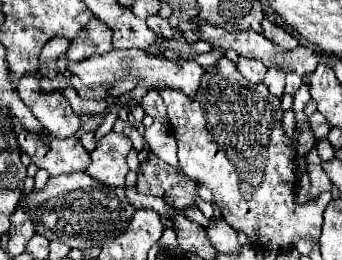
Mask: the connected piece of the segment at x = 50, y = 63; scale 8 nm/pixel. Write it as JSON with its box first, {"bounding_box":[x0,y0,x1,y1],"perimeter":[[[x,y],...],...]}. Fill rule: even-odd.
{"bounding_box":[39,37,69,79],"perimeter":[[[53,37],[49,43],[45,43],[43,51],[41,51],[41,57],[39,57],[39,67],[45,69],[45,75],[55,75],[51,79],[57,79],[59,75],[59,69],[57,69],[57,59],[61,55],[65,55],[69,49],[69,41],[67,39],[61,39],[61,37]]]}

